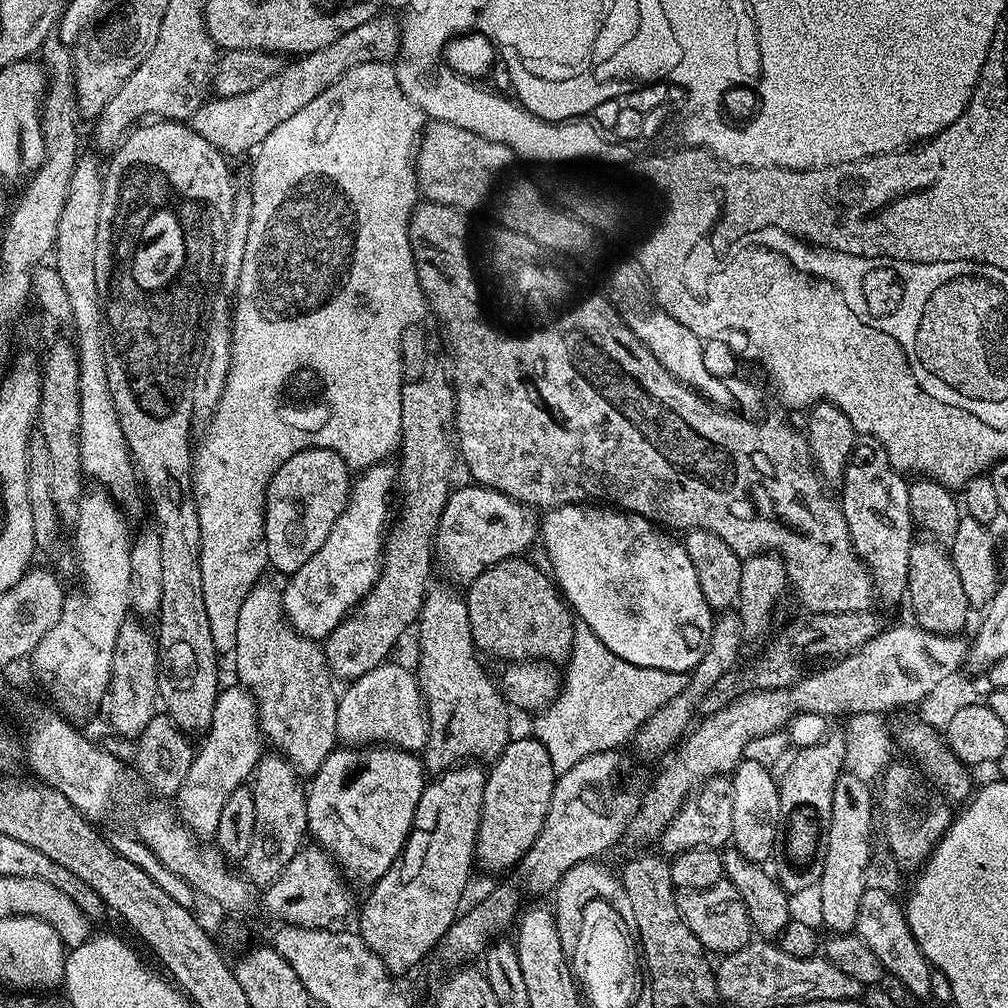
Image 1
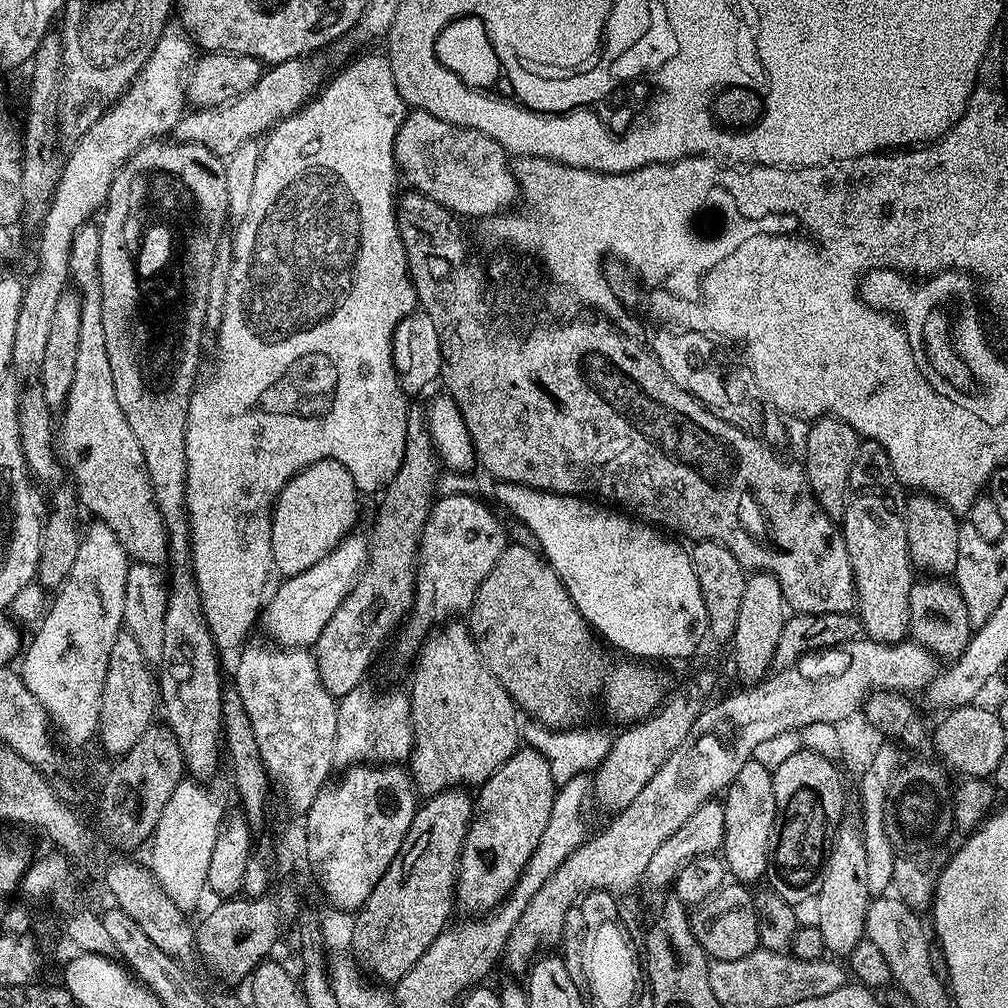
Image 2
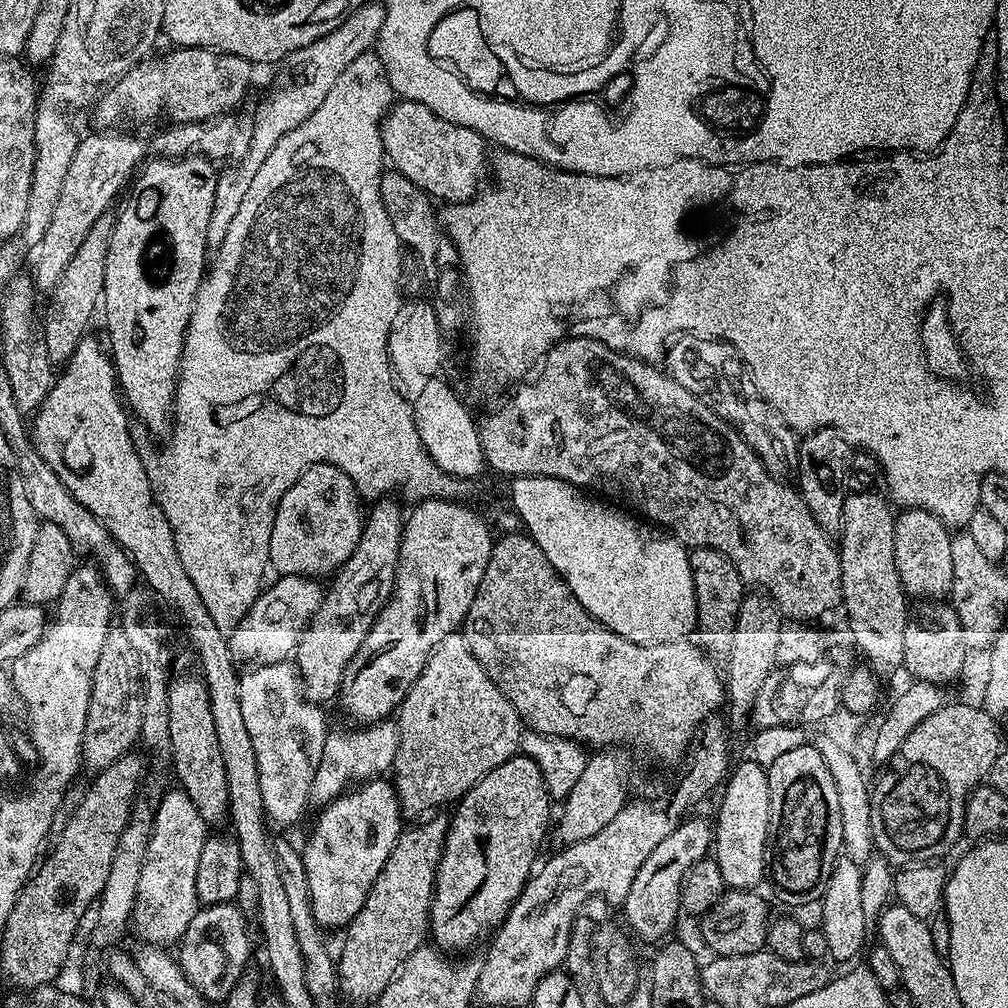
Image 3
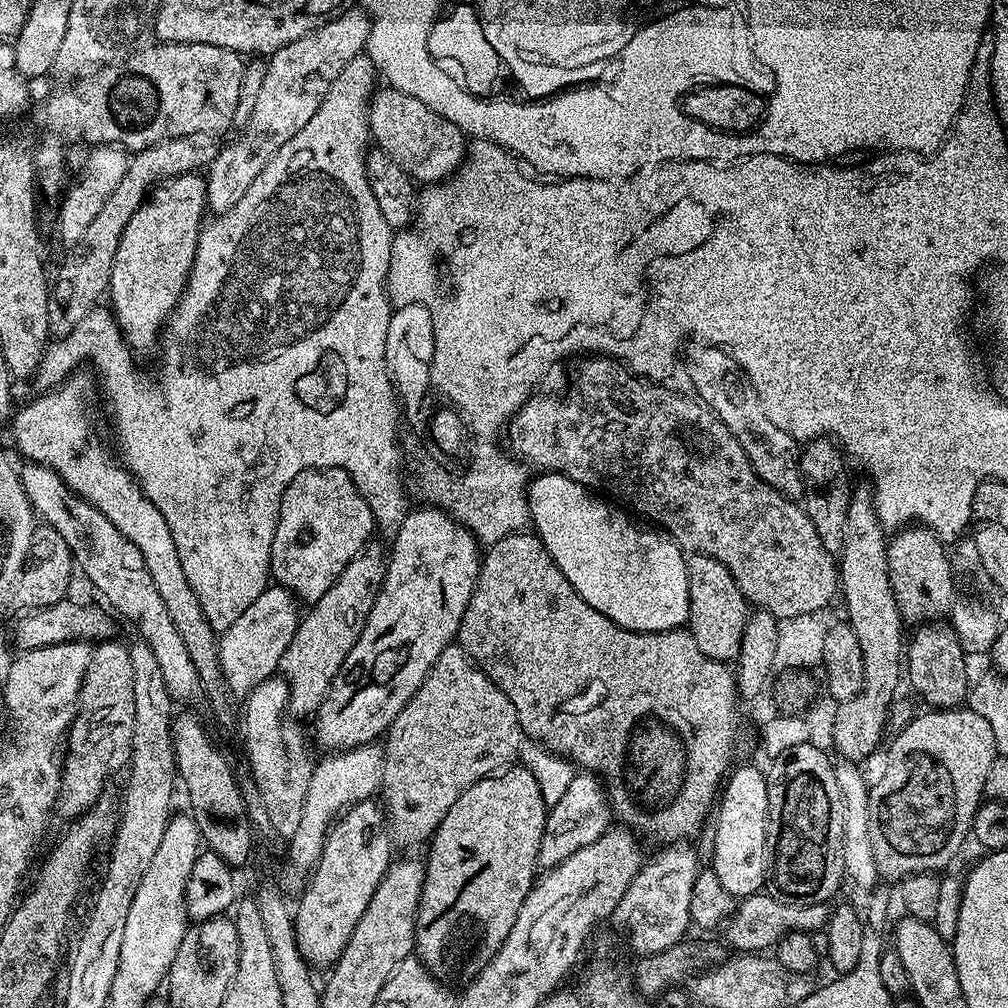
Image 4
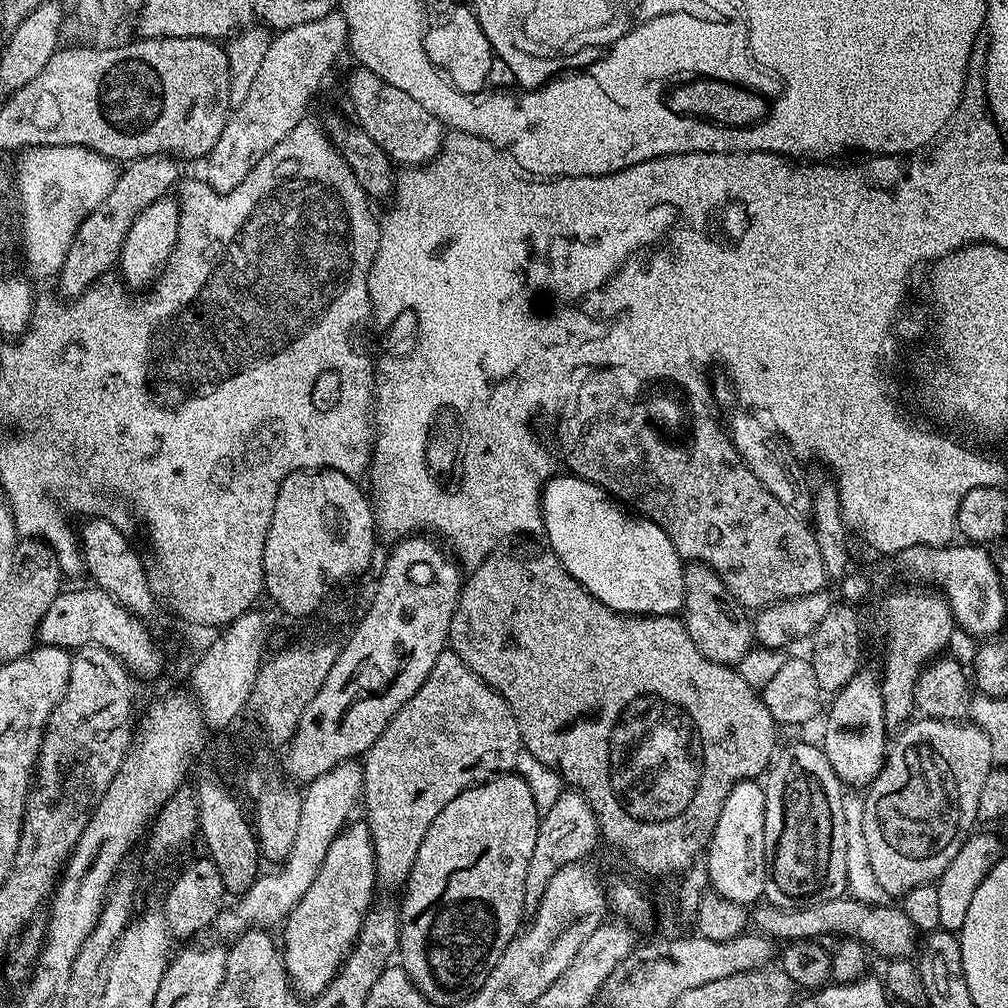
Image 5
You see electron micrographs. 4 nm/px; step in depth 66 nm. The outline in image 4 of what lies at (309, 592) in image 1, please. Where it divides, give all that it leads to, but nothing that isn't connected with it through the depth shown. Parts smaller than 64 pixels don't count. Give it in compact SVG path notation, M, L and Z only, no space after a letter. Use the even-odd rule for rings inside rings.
M269 586L242 610L238 622L219 637L220 665L233 697L247 697L263 680L277 675L282 654L286 646L290 646L290 638L294 638L296 626L302 619L301 609L296 607L298 601L288 589Z

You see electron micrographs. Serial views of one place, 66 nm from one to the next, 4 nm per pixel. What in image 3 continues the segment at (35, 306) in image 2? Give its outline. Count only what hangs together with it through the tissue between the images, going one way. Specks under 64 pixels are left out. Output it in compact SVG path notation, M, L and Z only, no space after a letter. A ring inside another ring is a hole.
M96 130L93 133L93 136L85 135L74 150L74 158L70 162L70 170L66 170L66 182L62 182L62 194L58 194L50 226L46 234L42 234L42 242L38 242L34 249L36 261L32 264L30 275L37 289L44 294L51 293L55 288L66 266L70 266L70 258L78 254L82 238L90 234L90 226L94 226L94 222L109 211L112 199L121 195L122 189L133 179L138 165L146 156L145 141L143 144L136 134L124 130Z

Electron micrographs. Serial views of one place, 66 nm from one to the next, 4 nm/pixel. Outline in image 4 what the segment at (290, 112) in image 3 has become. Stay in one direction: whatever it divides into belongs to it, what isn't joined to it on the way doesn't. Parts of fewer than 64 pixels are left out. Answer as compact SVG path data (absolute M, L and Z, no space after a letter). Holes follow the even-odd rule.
M363 7L347 8L337 20L310 30L310 34L302 34L302 38L267 57L262 87L250 113L250 122L246 122L237 135L240 137L225 148L223 145L207 165L206 208L209 213L229 212L236 206L242 200L242 194L250 190L254 178L262 174L270 158L274 158L274 154L278 154L278 150L282 150L282 146L286 146L286 142L290 142L290 138L294 138L294 134L318 114L318 106L322 106L330 86L334 86L334 78L342 74L342 66L365 51L371 25L372 20Z

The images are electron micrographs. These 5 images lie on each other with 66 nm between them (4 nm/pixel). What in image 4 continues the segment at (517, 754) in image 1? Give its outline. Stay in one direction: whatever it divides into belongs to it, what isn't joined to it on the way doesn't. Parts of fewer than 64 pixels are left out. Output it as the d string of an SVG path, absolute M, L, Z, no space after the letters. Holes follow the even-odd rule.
M509 766L491 776L482 777L478 782L474 782L474 786L470 786L460 795L458 802L454 802L454 806L450 806L450 810L446 810L446 818L442 818L442 822L436 828L436 833L433 834L426 848L428 856L426 855L424 860L424 885L416 911L414 952L427 966L428 973L437 980L449 986L457 986L456 984L460 983L463 985L465 982L472 981L488 965L490 958L494 958L494 954L498 954L502 942L506 942L506 934L510 934L510 926L514 926L514 918L518 918L518 910L522 910L522 902L526 902L528 891L531 890L538 876L536 859L538 858L538 846L542 842L542 834L546 826L548 810L549 808L542 802L542 790L538 790L538 781L535 780L534 774L530 774L530 770L519 766Z

